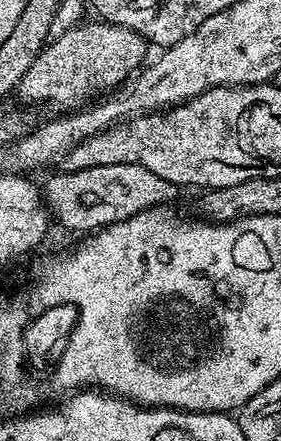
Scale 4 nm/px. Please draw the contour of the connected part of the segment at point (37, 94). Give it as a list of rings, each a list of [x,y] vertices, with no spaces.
[[[93,22],[66,31],[59,39],[51,38],[36,61],[32,61],[32,69],[24,73],[16,92],[17,98],[27,99],[30,103],[82,105],[97,91],[110,93],[121,88],[147,62],[148,41],[143,35],[119,27],[117,23]]]

